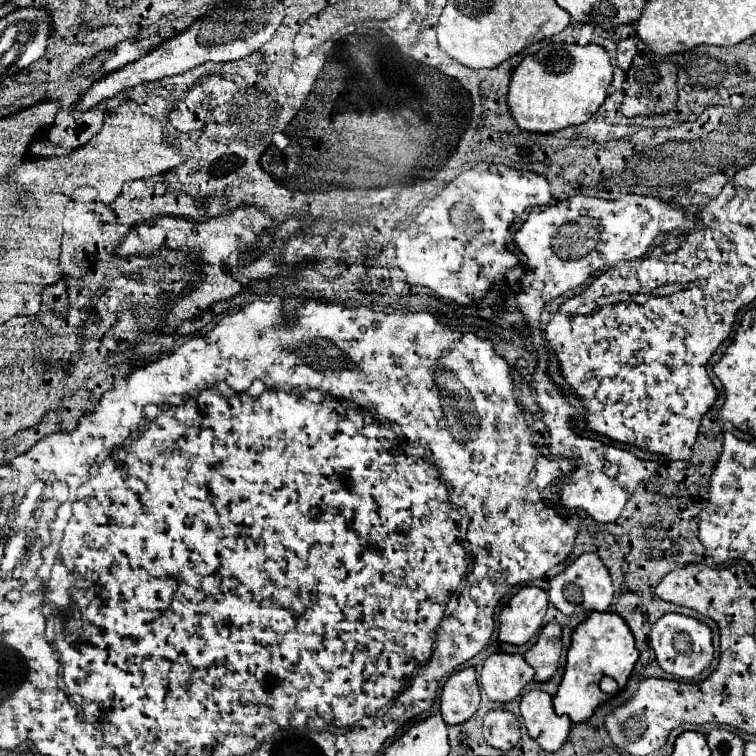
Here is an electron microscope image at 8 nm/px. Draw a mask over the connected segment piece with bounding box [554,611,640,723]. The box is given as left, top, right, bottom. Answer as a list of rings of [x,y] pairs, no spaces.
[[[610,611],[590,613],[590,617],[584,623],[580,623],[572,633],[568,663],[558,693],[554,697],[554,711],[558,715],[568,715],[572,723],[586,721],[594,713],[594,709],[608,699],[608,695],[604,695],[598,687],[600,679],[612,677],[618,683],[618,687],[624,687],[638,655],[640,653],[634,647],[634,635],[620,615]]]

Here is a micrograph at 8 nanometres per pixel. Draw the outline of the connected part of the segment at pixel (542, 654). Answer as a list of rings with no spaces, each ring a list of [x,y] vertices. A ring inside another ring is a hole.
[[[556,621],[546,623],[540,631],[536,645],[526,651],[526,655],[524,655],[526,663],[536,669],[534,681],[538,681],[538,683],[548,681],[556,673],[560,651],[562,651],[560,637],[562,637],[560,625]]]

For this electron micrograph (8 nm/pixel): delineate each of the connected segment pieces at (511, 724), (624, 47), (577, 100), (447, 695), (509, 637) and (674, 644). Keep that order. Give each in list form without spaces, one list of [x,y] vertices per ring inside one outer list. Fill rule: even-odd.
[[[504,709],[488,711],[484,717],[484,739],[494,749],[510,751],[520,741],[520,721]]]
[[[622,39],[618,43],[618,51],[616,51],[616,63],[618,63],[618,67],[622,67],[624,71],[628,71],[636,53],[638,53],[636,43],[632,39]]]
[[[562,41],[548,43],[536,55],[526,55],[522,63],[516,67],[512,81],[510,81],[510,91],[508,91],[510,113],[522,131],[554,133],[570,125],[586,123],[604,103],[610,83],[612,83],[612,63],[604,47],[600,45],[582,47],[582,45],[570,45]]]
[[[474,667],[452,673],[444,685],[444,695],[440,695],[440,711],[448,725],[460,725],[468,721],[480,703],[480,689],[476,683]]]
[[[522,587],[500,611],[498,631],[500,641],[524,645],[542,627],[548,607],[548,597],[538,587]]]
[[[666,613],[654,623],[654,627],[650,629],[650,645],[656,653],[658,665],[676,679],[696,677],[710,665],[710,661],[714,657],[710,629],[702,621],[698,621],[694,617],[678,615],[678,613]]]

